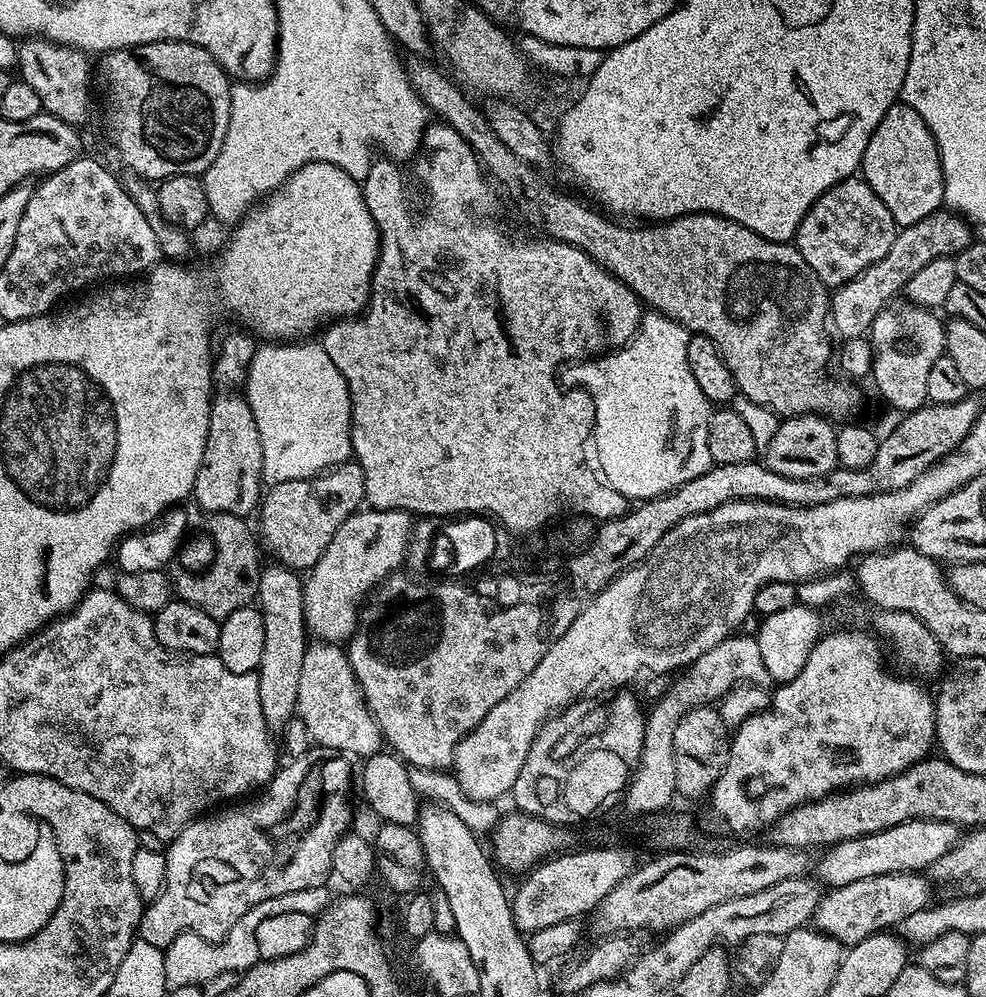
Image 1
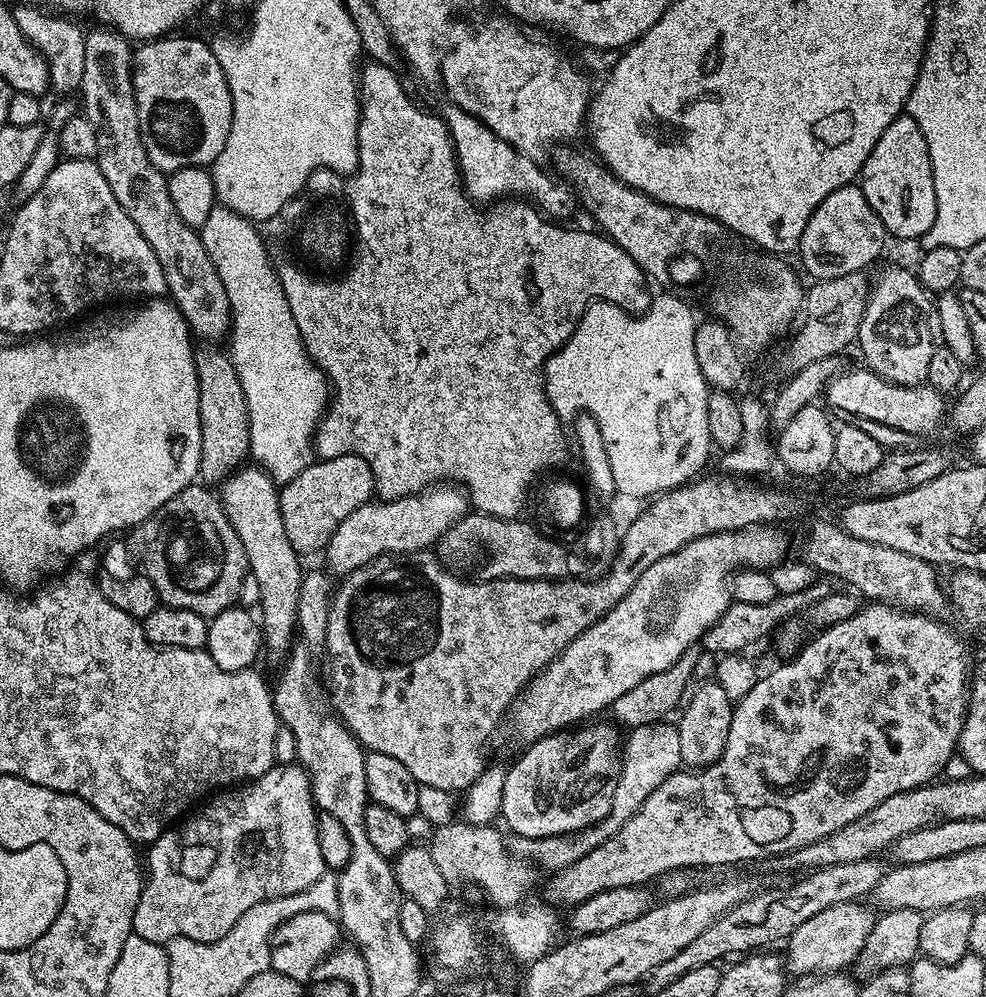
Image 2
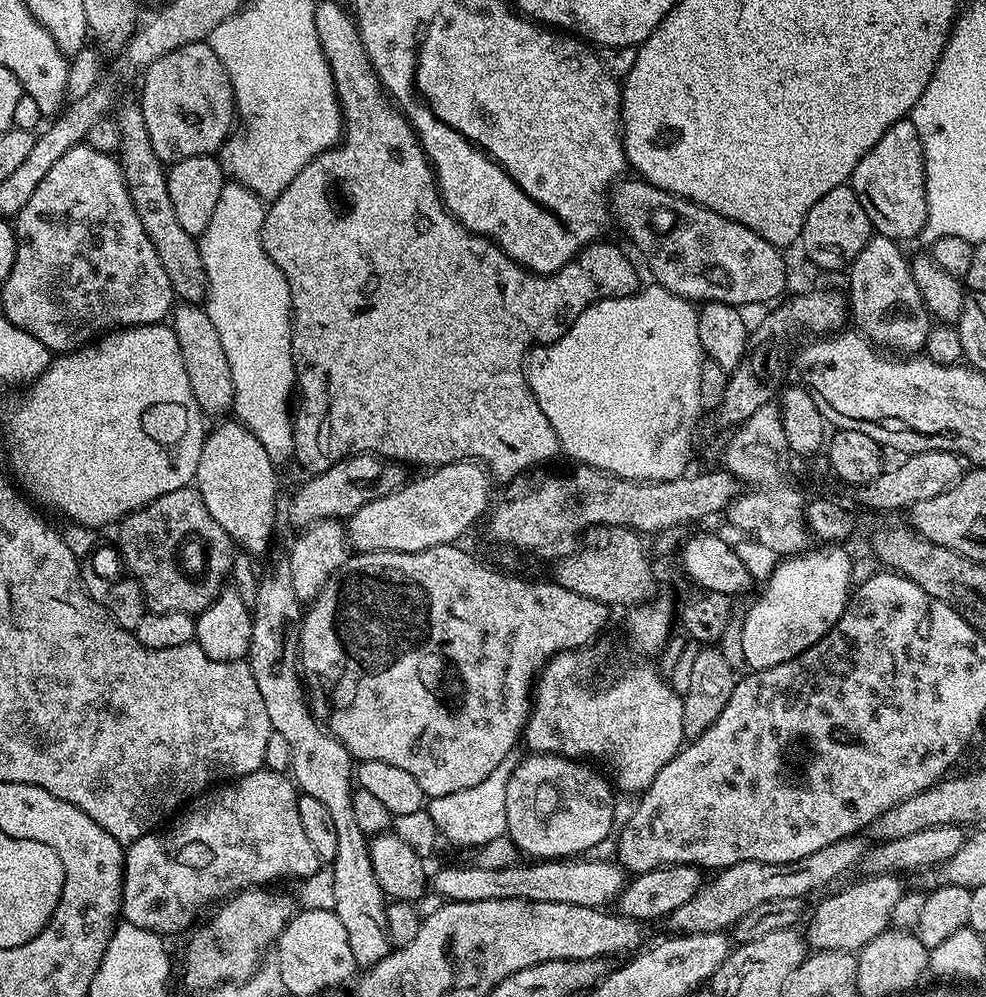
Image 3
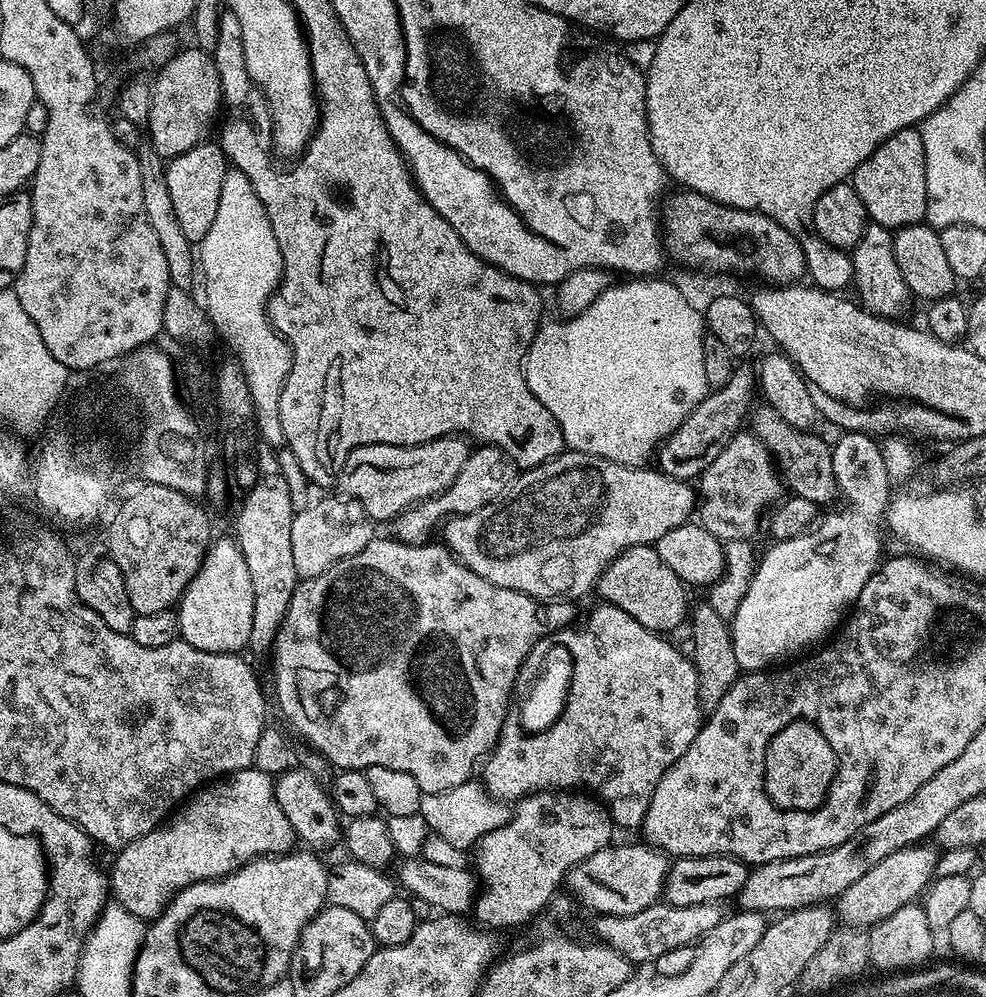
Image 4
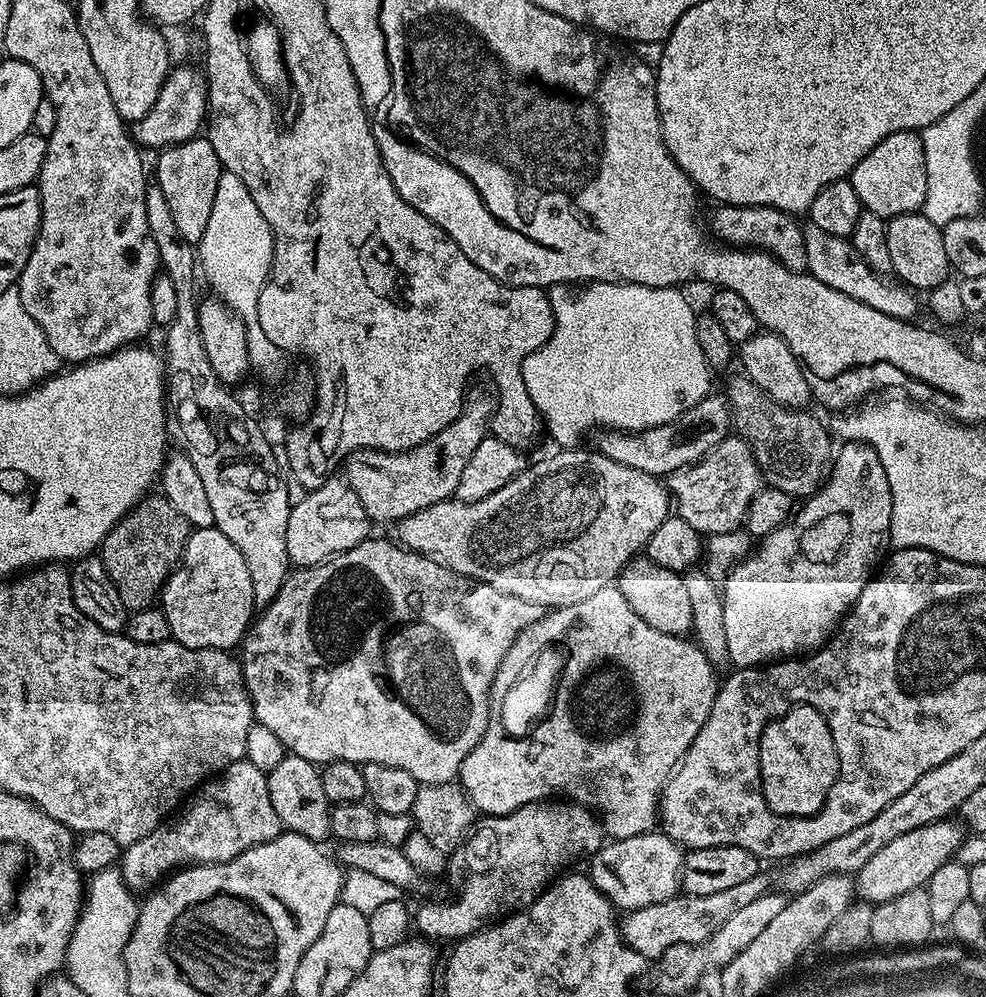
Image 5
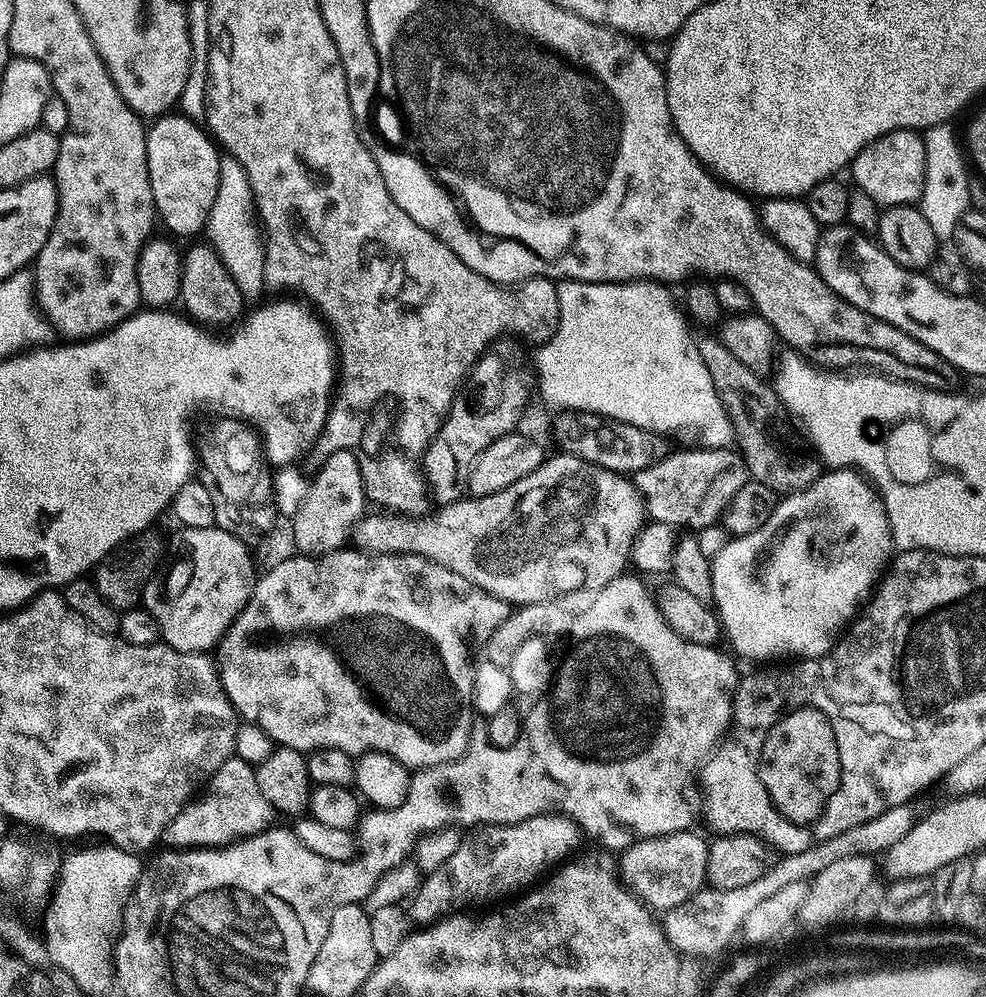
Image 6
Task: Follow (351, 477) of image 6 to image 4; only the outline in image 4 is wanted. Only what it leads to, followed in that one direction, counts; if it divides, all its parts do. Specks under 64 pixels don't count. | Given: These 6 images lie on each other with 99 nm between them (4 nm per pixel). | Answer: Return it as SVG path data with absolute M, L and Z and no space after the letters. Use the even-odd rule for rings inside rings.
M328 496L325 500L313 499L308 507L295 513L290 542L293 543L294 568L299 579L308 579L322 574L331 564L347 560L374 539L374 522L356 500Z

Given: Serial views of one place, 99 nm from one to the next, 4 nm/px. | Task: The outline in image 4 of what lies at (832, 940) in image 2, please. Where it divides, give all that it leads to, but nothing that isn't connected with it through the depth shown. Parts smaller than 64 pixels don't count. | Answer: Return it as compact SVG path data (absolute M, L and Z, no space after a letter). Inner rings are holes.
M913 846L898 850L890 854L890 858L882 858L882 862L878 862L878 866L871 868L868 873L862 874L862 878L858 878L854 886L850 886L839 896L839 919L841 916L844 919L841 921L845 925L867 930L873 924L882 922L882 918L890 918L894 910L902 910L902 906L913 903L934 878L938 852L935 847L924 847L928 846Z

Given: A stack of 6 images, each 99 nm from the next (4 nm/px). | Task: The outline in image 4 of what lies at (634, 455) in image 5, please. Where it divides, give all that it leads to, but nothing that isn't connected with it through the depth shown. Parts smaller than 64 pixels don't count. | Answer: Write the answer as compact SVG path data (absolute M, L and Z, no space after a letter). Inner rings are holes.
M733 371L731 378L726 382L726 386L709 391L698 406L674 430L671 436L660 445L658 449L658 460L660 456L659 471L665 472L667 476L673 476L679 480L695 481L722 454L722 450L727 446L728 441L741 431L740 424L749 419L750 409L753 407L752 395L758 392L758 376L755 371L740 372Z

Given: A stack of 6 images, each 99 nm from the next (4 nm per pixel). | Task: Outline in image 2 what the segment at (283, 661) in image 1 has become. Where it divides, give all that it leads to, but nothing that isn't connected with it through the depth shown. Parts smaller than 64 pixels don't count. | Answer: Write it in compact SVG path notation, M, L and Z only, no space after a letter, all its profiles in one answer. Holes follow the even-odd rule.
M259 466L241 467L223 481L222 503L230 526L242 538L246 550L250 580L256 583L256 596L260 599L258 623L262 629L262 644L272 656L287 657L297 639L296 615L298 614L299 588L305 569L300 569L301 553L290 546L286 538L286 526L282 526L282 510L278 485ZM292 639L294 641L292 641Z

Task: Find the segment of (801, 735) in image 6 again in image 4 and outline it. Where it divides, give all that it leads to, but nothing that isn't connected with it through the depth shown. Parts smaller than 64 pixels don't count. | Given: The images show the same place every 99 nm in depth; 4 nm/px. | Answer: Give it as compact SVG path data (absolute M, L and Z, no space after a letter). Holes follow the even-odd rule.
M796 720L771 739L764 759L764 788L777 808L809 812L821 805L836 774L833 748L811 721Z

